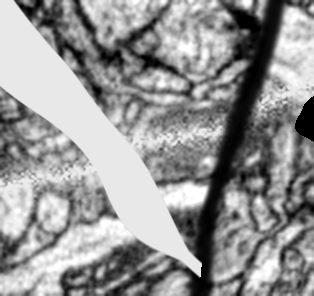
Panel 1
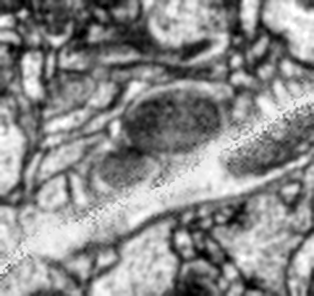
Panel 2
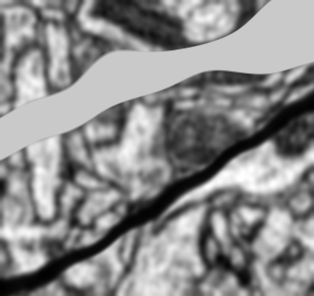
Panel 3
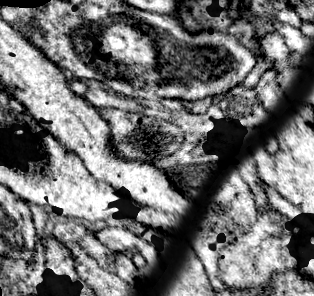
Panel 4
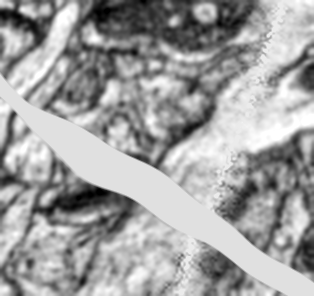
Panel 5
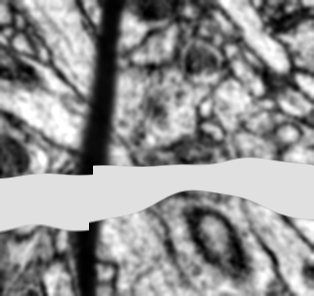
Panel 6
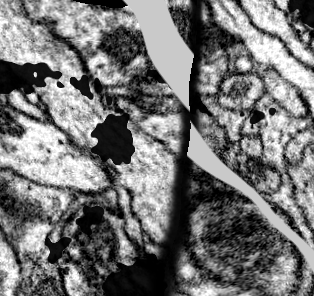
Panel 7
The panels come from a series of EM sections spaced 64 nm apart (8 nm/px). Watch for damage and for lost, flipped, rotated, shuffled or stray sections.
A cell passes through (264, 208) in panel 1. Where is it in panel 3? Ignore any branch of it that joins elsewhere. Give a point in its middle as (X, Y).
(301, 204)

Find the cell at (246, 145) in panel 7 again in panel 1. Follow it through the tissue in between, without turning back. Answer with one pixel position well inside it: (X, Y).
(53, 213)

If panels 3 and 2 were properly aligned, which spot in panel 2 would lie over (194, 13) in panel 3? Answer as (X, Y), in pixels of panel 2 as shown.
(161, 8)

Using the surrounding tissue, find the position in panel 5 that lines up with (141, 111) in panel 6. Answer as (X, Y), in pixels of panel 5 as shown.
(144, 119)

